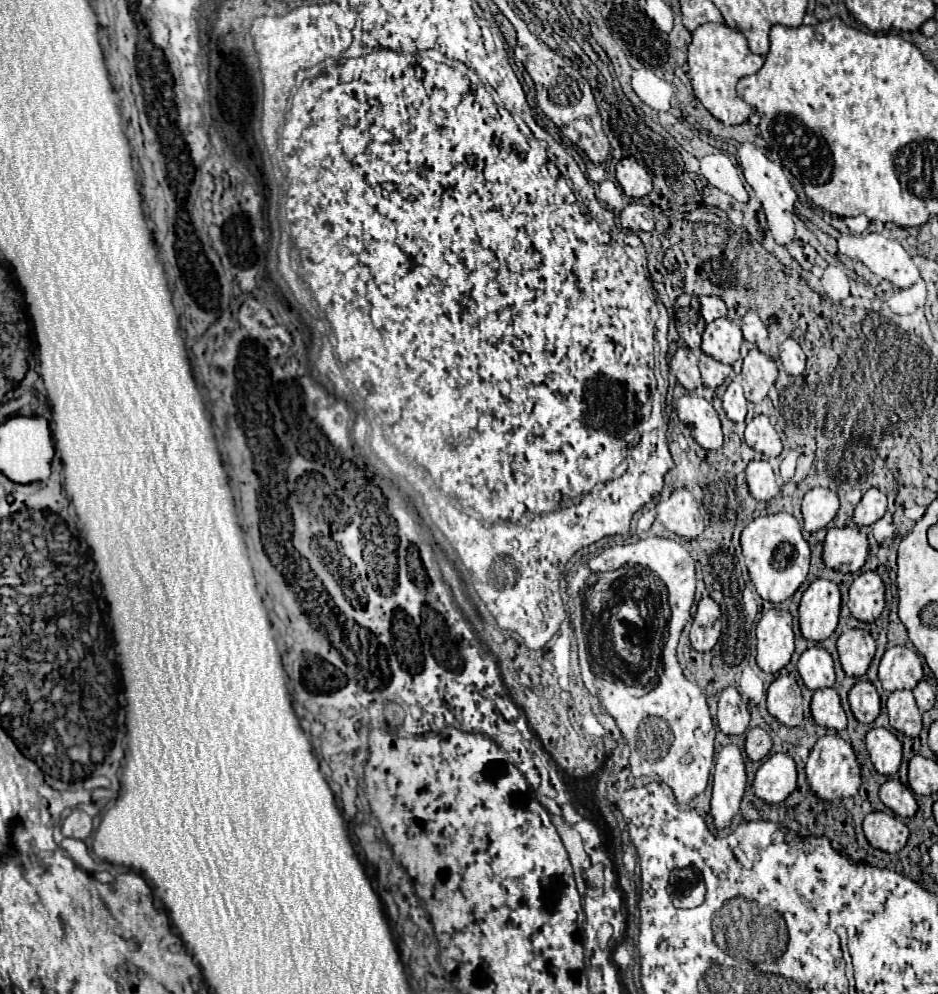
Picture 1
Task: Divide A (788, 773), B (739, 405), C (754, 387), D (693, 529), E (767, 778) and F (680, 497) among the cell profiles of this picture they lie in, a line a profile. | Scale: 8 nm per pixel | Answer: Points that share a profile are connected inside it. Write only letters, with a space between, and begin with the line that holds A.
A E
B
C
D F

